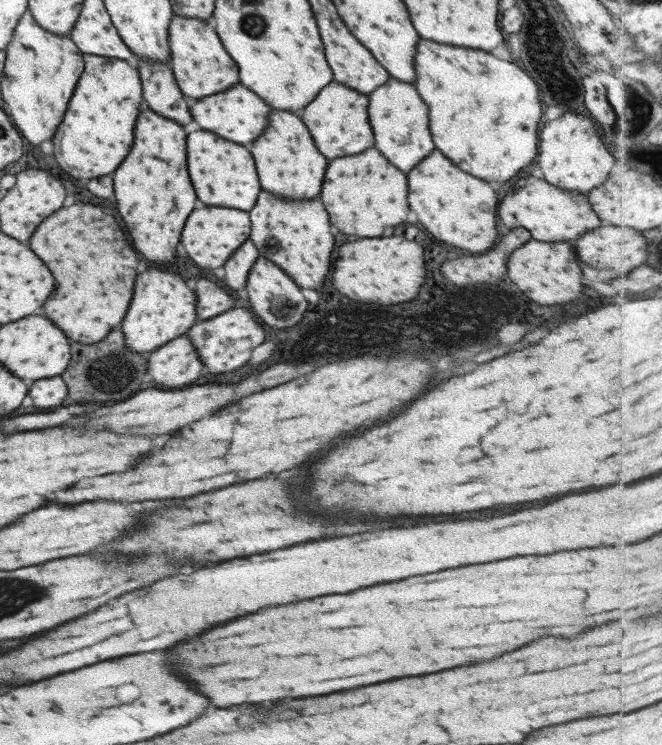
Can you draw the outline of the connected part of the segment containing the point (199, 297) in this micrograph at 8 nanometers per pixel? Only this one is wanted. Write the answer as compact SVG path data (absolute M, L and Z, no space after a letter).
M197 280L197 284L193 286L193 294L195 294L195 314L197 321L213 318L227 309L233 308L235 304L235 296L231 296L217 284L209 282L209 280Z

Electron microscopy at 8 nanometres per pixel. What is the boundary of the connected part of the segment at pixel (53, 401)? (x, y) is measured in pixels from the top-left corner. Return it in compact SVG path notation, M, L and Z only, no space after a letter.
M60 375L34 380L29 384L31 386L27 394L33 400L35 408L41 408L41 410L57 408L67 398L66 384Z

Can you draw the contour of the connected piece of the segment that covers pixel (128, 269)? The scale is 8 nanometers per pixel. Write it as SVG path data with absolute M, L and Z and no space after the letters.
M73 204L69 208L61 208L37 226L29 238L29 250L41 258L55 280L53 294L43 304L43 316L49 318L65 334L65 338L69 338L69 342L95 344L103 340L111 328L119 326L133 294L133 278L139 260L133 248L125 242L115 216L105 214L103 208L89 204Z

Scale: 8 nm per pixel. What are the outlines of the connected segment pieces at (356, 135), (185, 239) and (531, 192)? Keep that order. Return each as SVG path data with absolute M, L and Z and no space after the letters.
M329 82L325 88L321 88L315 100L303 108L301 122L309 130L317 150L329 160L361 154L363 150L373 146L373 134L367 122L367 98L337 82Z
M201 208L193 210L183 226L181 232L181 244L187 250L187 256L199 266L199 268L219 268L225 264L225 260L237 250L243 240L250 236L249 218L243 210L229 210L229 208Z
M531 176L515 180L513 186L515 188L505 194L497 206L497 216L509 230L525 228L531 232L531 238L539 242L572 242L585 234L585 230L595 230L601 224L586 195L562 190L543 179Z

